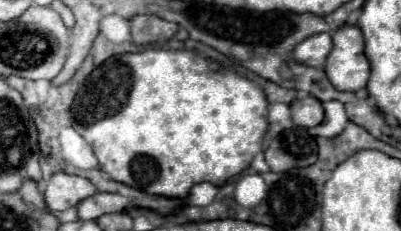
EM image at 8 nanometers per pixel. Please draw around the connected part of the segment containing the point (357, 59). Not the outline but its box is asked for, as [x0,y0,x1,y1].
[326,25,370,91]

